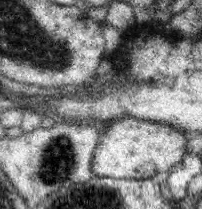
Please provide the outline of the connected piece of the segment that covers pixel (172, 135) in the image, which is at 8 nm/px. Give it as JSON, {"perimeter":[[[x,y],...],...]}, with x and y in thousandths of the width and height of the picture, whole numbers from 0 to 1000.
{"perimeter":[[[629,555],[510,612],[460,742],[450,823],[485,856],[738,861],[782,828],[832,828],[916,756],[916,651],[827,593],[673,574]]]}

